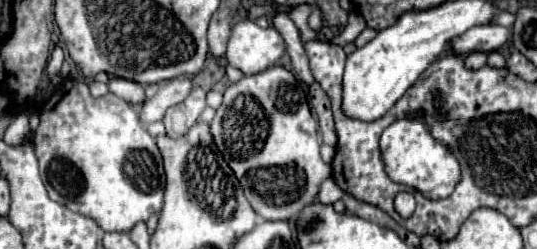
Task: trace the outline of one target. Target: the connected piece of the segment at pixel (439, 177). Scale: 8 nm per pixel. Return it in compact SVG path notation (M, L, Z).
M418 112L414 118L406 116L390 124L382 132L380 150L382 150L388 176L398 184L416 188L418 192L422 192L422 196L430 200L440 200L440 198L450 196L458 180L462 180L460 164L454 152L450 152L450 148L442 144L440 140L434 140L430 126L424 122L424 112Z

